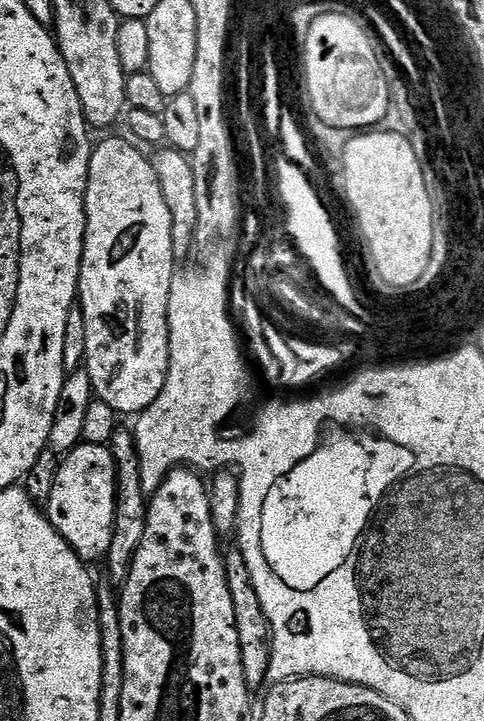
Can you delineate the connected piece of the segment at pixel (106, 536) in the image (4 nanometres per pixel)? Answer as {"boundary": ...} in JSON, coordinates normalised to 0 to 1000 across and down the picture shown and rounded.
{"boundary":[[[163,614],[124,638],[112,680],[95,696],[95,714],[107,734],[176,779],[213,778],[238,743],[242,699],[240,644],[221,616]]]}

